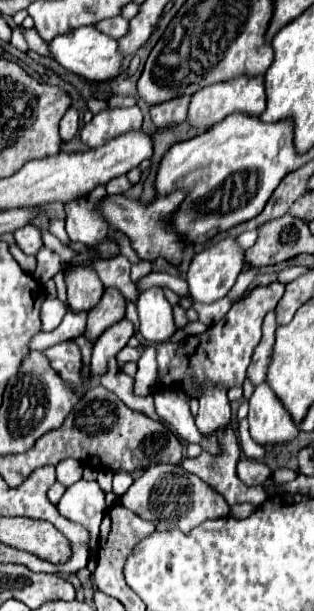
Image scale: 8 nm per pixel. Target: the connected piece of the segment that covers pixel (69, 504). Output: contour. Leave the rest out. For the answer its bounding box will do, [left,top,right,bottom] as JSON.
[56,480,106,554]

